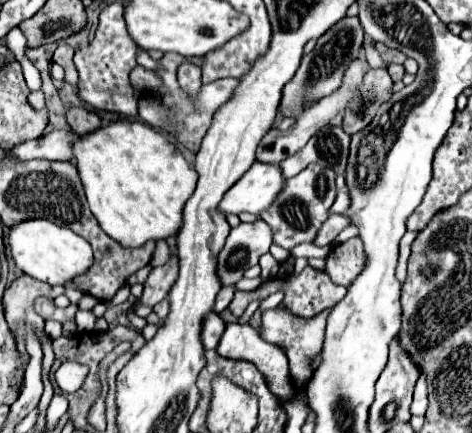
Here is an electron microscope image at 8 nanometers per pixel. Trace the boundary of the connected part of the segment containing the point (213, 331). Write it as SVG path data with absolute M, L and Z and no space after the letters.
M214 312L206 314L206 318L202 320L202 333L200 336L204 350L210 350L210 348L218 346L218 340L220 340L224 328L226 328L226 322L218 314L214 314Z

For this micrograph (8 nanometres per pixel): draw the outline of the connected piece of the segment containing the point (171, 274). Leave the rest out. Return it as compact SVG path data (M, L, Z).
M170 236L168 246L172 250L170 260L164 266L152 268L148 280L144 282L144 292L140 296L140 300L148 306L156 306L160 300L164 300L172 288L172 284L178 278L178 258L176 258L176 236Z

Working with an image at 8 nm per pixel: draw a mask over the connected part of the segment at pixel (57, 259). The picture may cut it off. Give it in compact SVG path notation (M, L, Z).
M22 220L10 228L8 248L14 264L20 272L42 280L50 286L64 286L72 282L74 276L86 272L92 266L92 248L90 244L68 230L66 226L56 226L50 220Z

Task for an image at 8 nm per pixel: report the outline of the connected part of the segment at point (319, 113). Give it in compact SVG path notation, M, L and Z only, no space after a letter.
M354 58L354 62L350 62L350 66L348 66L346 72L344 72L342 86L340 86L334 94L330 94L330 96L318 100L316 104L312 104L310 108L306 108L306 110L296 118L296 122L294 122L288 130L282 132L282 130L278 130L278 128L272 128L272 130L262 138L262 142L258 144L256 160L258 160L258 162L264 162L264 164L278 164L278 162L282 162L284 158L288 158L288 156L292 156L294 152L298 152L298 150L310 140L310 136L314 136L320 128L324 128L326 124L330 124L330 120L332 120L336 114L340 114L340 112L346 110L346 104L350 104L350 102L354 100L354 94L358 94L358 86L362 84L362 78L364 78L366 70L370 70L370 64L368 64L364 58Z

